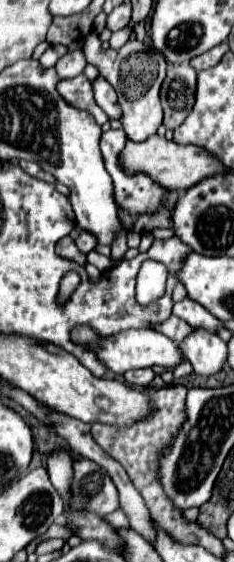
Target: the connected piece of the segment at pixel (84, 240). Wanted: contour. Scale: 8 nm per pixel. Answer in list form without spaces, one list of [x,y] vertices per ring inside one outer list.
[[[80,230],[80,236],[76,238],[76,246],[78,246],[84,254],[88,254],[90,250],[94,250],[94,248],[98,246],[98,238],[94,238],[90,232]]]

